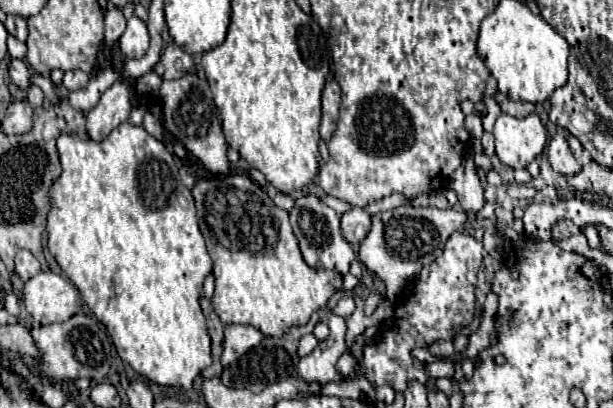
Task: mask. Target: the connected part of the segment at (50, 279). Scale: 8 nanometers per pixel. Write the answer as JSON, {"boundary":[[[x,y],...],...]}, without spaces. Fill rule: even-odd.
{"boundary":[[[51,270],[39,272],[23,288],[25,310],[39,324],[65,322],[81,310],[81,298],[77,288]]]}

